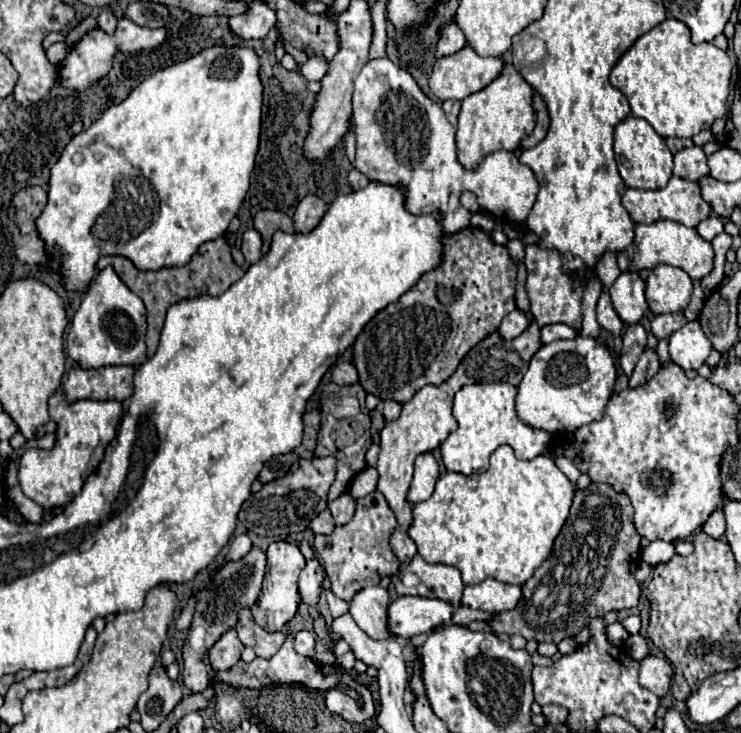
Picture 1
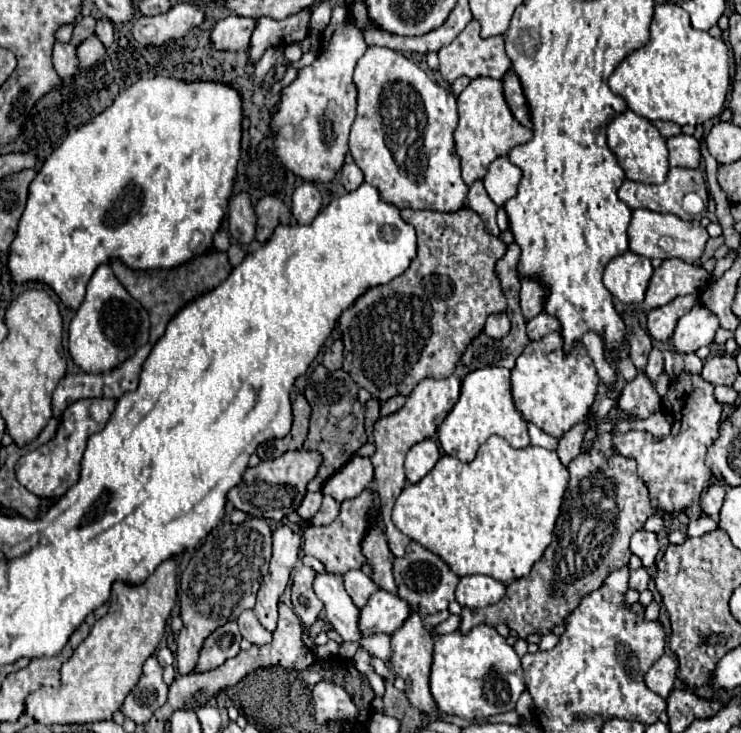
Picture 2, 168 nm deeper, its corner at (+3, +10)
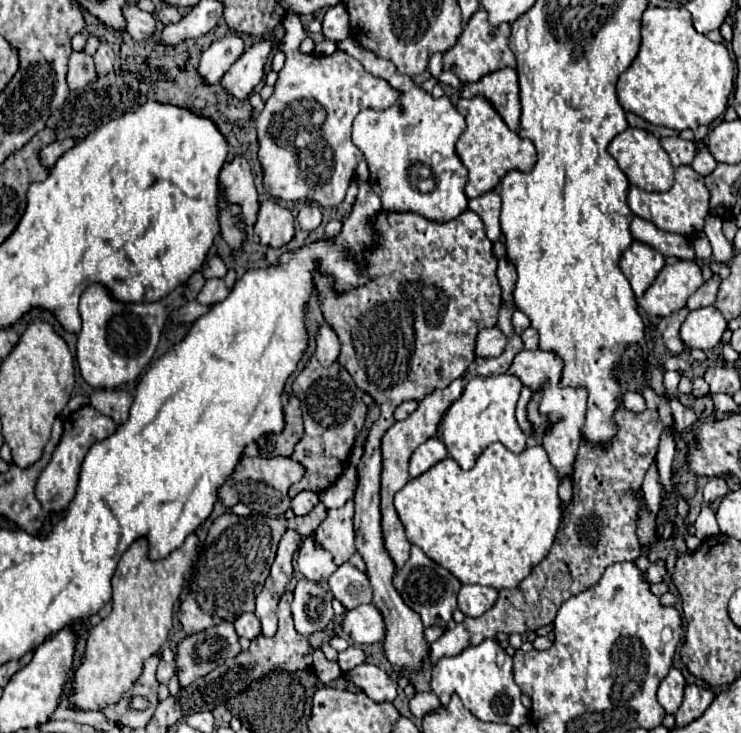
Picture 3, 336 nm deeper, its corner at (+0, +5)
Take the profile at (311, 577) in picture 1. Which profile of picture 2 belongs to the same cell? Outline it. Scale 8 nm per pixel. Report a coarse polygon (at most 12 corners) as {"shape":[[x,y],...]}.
{"shape":[[300,568],[292,580],[292,608],[302,624],[302,642],[314,652],[308,628],[322,600],[314,594],[314,570]]}

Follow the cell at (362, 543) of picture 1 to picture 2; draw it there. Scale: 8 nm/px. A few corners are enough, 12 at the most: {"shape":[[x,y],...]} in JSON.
{"shape":[[372,490],[342,502],[328,526],[304,530],[304,554],[330,572],[366,562],[360,542]]}

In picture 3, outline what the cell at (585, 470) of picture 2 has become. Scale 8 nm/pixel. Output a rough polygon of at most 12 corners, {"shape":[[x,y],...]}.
{"shape":[[615,411],[609,447],[579,445],[549,555],[431,663],[499,631],[551,625],[609,565],[641,555],[643,477],[663,423]]}

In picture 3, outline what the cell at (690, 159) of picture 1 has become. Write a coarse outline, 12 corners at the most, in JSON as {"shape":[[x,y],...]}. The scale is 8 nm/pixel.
{"shape":[[663,137],[661,145],[673,167],[691,165],[695,141]]}

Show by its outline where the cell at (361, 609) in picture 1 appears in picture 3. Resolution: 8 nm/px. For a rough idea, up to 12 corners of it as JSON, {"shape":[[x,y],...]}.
{"shape":[[351,563],[329,577],[347,609],[371,603],[369,579]]}

